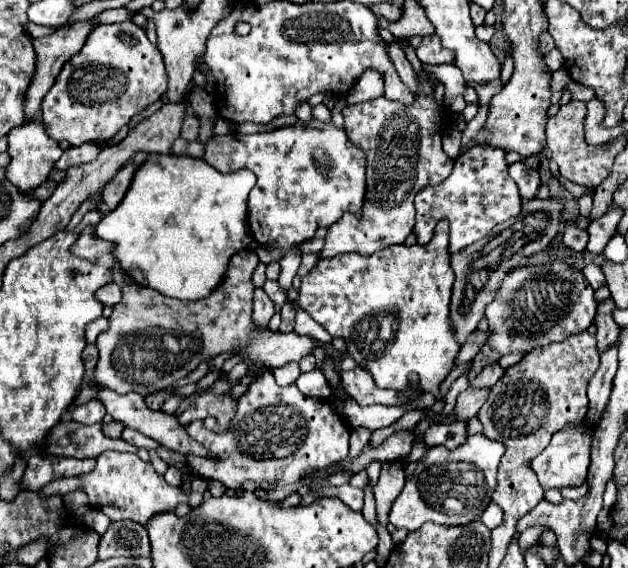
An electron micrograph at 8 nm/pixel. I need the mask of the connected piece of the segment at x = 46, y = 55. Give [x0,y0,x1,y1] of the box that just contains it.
[25,18,95,120]

